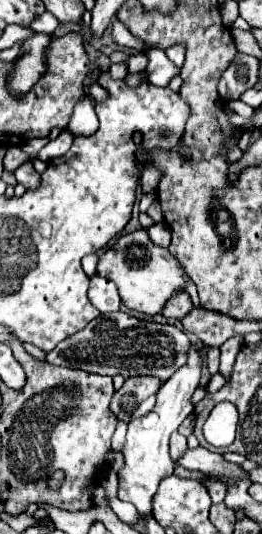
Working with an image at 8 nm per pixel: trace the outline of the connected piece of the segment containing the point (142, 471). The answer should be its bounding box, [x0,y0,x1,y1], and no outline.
[117,345,203,515]

